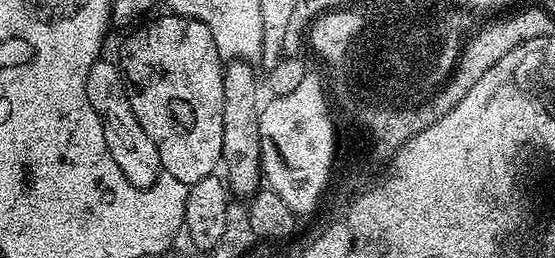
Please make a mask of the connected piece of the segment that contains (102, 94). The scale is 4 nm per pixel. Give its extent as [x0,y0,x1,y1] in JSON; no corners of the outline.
[86,60,161,190]

